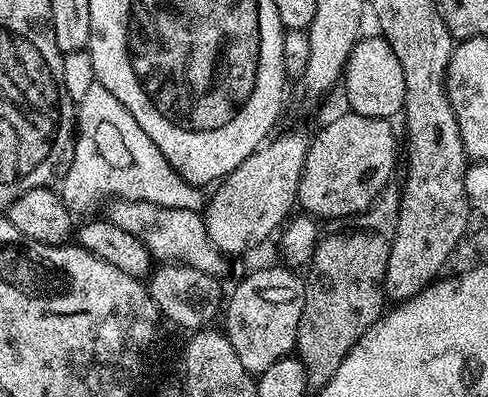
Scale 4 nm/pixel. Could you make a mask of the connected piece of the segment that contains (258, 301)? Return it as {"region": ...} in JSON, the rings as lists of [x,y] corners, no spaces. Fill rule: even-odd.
{"region":[[[275,265],[261,271],[249,271],[241,283],[236,283],[230,293],[240,295],[244,299],[244,319],[240,319],[240,311],[236,311],[236,319],[232,319],[232,332],[227,337],[234,345],[234,353],[242,360],[242,365],[253,375],[259,377],[274,361],[285,358],[288,352],[288,339],[296,339],[292,335],[292,327],[298,329],[296,321],[296,303],[292,303],[292,291],[304,291],[305,280],[300,279],[295,270],[284,265]],[[284,291],[288,291],[288,303],[284,303]],[[284,343],[284,347],[280,347]]]}

